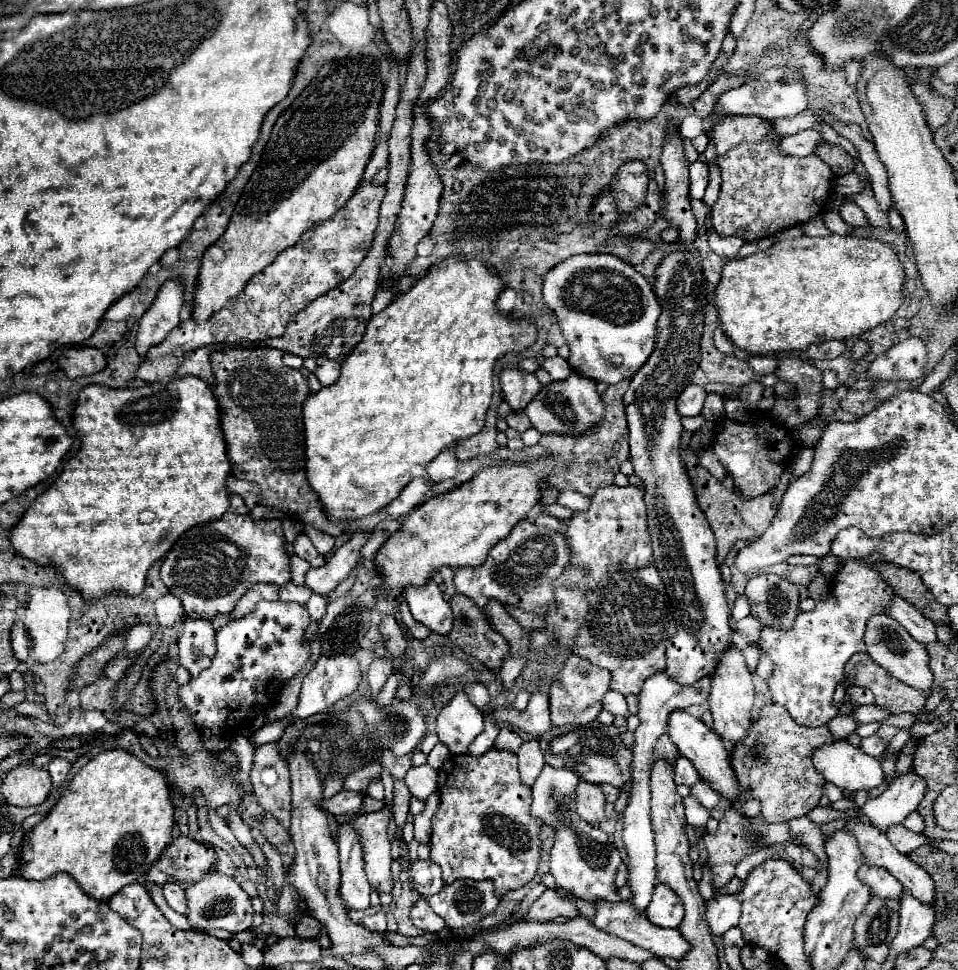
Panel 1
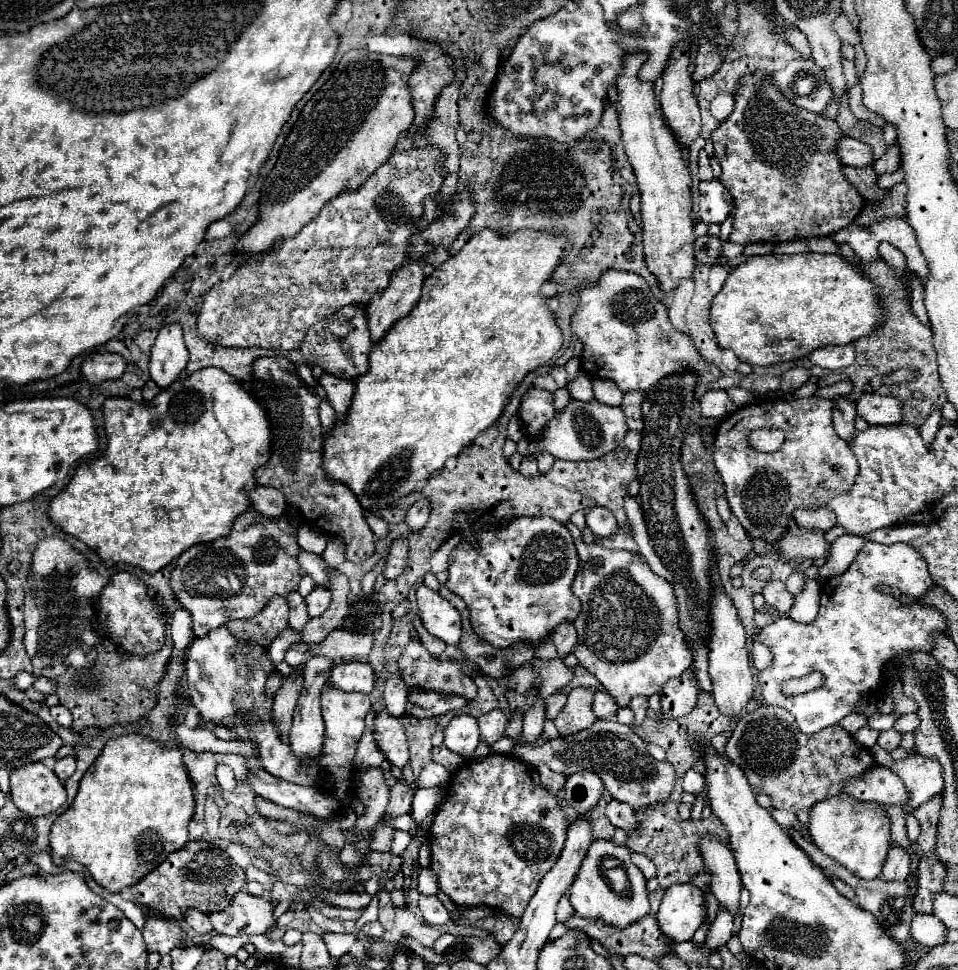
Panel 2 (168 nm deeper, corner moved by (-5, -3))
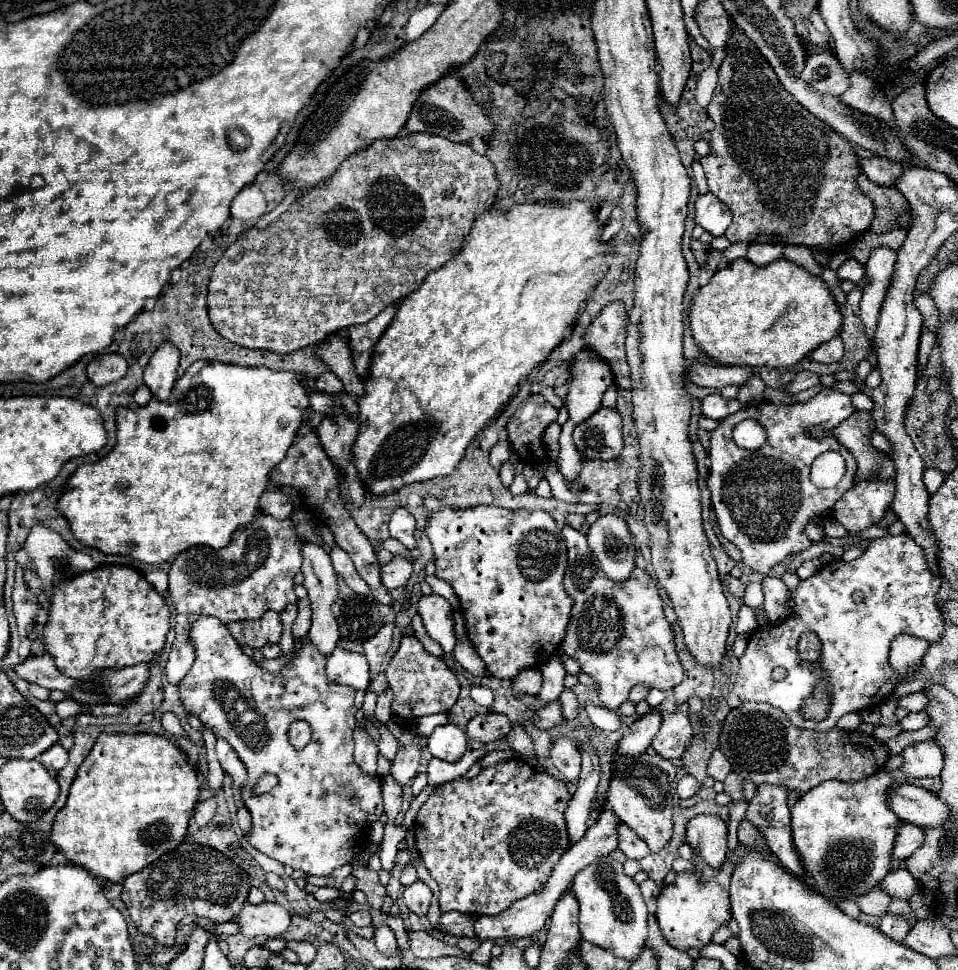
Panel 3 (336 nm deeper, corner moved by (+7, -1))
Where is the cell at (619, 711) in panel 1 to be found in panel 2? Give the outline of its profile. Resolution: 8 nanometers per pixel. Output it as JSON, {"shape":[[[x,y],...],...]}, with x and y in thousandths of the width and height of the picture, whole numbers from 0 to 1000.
{"shape":[[[622,713],[620,715],[620,724],[618,724],[618,732],[620,732],[622,740],[635,742],[635,740],[641,738],[645,728],[643,728],[643,724],[633,713]]]}

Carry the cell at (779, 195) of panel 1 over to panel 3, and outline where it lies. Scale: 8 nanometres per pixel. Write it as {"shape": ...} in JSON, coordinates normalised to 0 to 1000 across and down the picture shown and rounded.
{"shape":[[[766,29],[758,45],[758,60],[749,70],[749,87],[737,115],[745,124],[745,134],[741,136],[741,159],[735,161],[731,169],[735,171],[741,198],[749,202],[766,223],[756,241],[762,249],[837,252],[875,260],[879,252],[894,247],[908,235],[912,212],[894,192],[898,173],[891,153],[818,93],[787,43],[770,29]]]}

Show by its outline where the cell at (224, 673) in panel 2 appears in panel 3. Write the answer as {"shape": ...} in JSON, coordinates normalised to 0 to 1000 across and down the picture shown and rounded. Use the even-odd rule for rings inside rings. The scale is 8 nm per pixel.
{"shape":[[[207,637],[198,649],[198,662],[203,666],[205,680],[194,699],[186,705],[188,722],[194,736],[205,738],[225,757],[225,761],[236,763],[259,794],[259,806],[253,812],[255,829],[263,839],[263,858],[259,860],[259,868],[282,885],[328,903],[344,903],[347,897],[365,891],[378,874],[378,860],[388,847],[397,845],[401,837],[397,802],[392,798],[380,798],[367,779],[372,711],[344,703],[338,691],[340,678],[322,662],[317,662],[315,670],[311,670],[311,676],[305,678],[301,689],[288,697],[269,687],[265,678],[257,676],[228,637]],[[307,742],[319,742],[326,751],[326,763],[315,773],[305,771],[299,759],[301,748]],[[276,798],[286,798],[290,808],[282,816],[269,821],[265,819],[265,810]]]}

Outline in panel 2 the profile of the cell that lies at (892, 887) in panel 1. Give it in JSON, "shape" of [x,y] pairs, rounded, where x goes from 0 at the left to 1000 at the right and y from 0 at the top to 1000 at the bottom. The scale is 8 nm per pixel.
{"shape":[[[933,872],[921,893],[921,905],[925,907],[946,907],[950,901],[950,878],[942,872]]]}

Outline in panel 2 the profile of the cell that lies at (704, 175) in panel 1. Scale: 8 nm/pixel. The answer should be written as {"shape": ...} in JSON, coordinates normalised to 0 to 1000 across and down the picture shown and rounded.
{"shape":[[[749,184],[743,188],[731,188],[729,212],[729,223],[737,231],[754,231],[766,219],[762,198],[754,192],[754,188],[749,188]]]}

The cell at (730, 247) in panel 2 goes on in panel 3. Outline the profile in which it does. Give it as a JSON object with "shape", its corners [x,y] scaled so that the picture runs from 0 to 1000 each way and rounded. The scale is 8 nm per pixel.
{"shape":[[[762,252],[754,262],[756,262],[756,266],[760,266],[764,270],[766,266],[777,266],[779,256],[781,256],[781,252]]]}

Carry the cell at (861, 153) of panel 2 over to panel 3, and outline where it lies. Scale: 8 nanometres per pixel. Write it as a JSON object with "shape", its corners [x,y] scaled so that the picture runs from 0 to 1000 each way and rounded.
{"shape":[[[896,161],[896,169],[900,179],[904,179],[910,188],[921,192],[933,192],[935,184],[942,177],[942,171],[937,167],[925,165],[921,161],[906,161],[906,163]]]}

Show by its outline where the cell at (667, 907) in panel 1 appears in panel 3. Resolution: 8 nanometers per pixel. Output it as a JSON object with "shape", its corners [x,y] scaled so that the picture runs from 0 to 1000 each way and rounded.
{"shape":[[[770,870],[762,880],[760,887],[754,891],[749,899],[741,897],[731,882],[724,878],[724,893],[731,897],[731,903],[727,901],[708,901],[704,911],[693,913],[689,924],[687,924],[687,938],[685,938],[685,948],[687,955],[693,963],[693,967],[708,979],[716,977],[733,977],[735,973],[741,971],[743,961],[758,953],[762,946],[762,928],[760,928],[760,911],[762,911],[762,901],[766,895],[766,887],[775,882],[777,874]]]}

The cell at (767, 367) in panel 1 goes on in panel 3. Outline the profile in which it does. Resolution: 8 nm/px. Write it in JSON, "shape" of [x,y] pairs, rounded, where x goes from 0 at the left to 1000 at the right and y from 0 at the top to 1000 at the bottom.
{"shape":[[[841,381],[831,384],[829,390],[825,392],[825,396],[818,402],[820,402],[820,406],[833,406],[837,402],[843,402],[843,400],[852,398],[854,390],[856,390],[856,386],[850,386],[850,384],[841,384]]]}

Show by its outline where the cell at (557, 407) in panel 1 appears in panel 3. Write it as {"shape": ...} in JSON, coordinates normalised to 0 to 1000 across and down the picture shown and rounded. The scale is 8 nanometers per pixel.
{"shape":[[[626,421],[599,443],[603,466],[624,474],[637,474],[649,464],[649,431],[643,421]]]}

